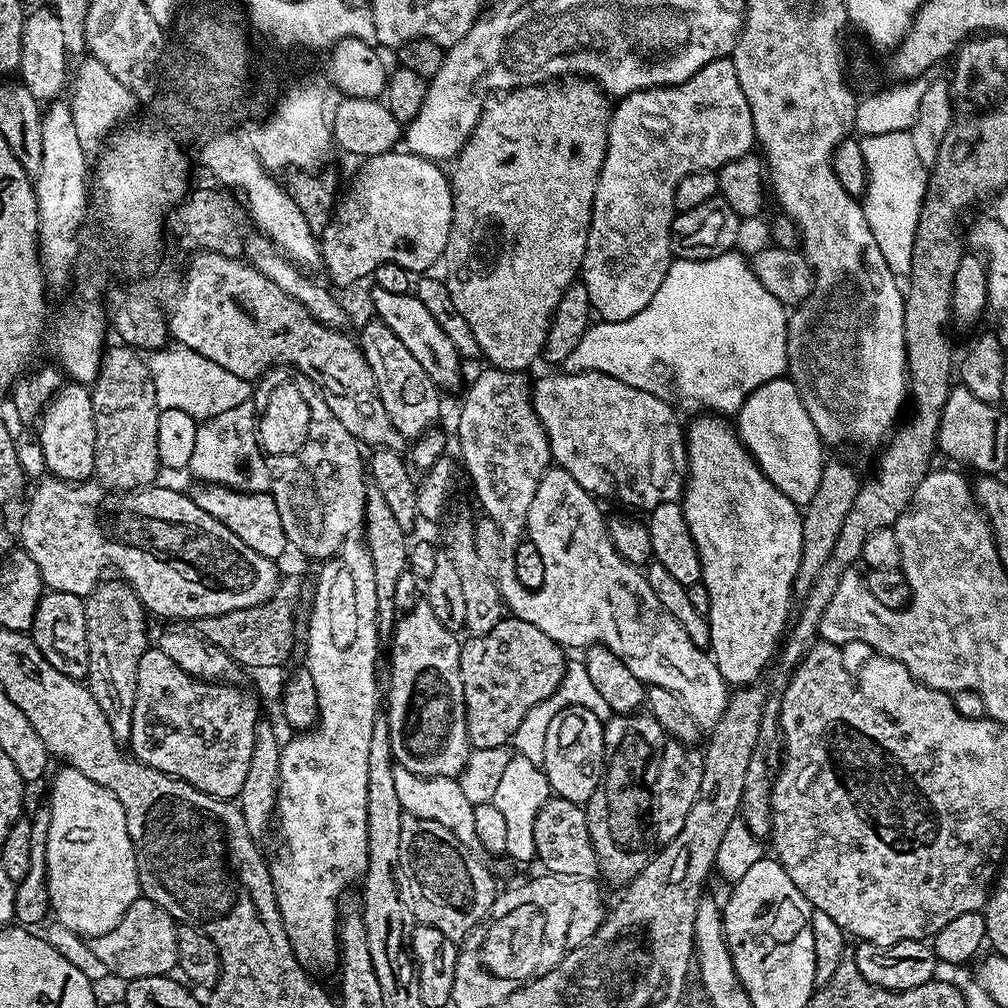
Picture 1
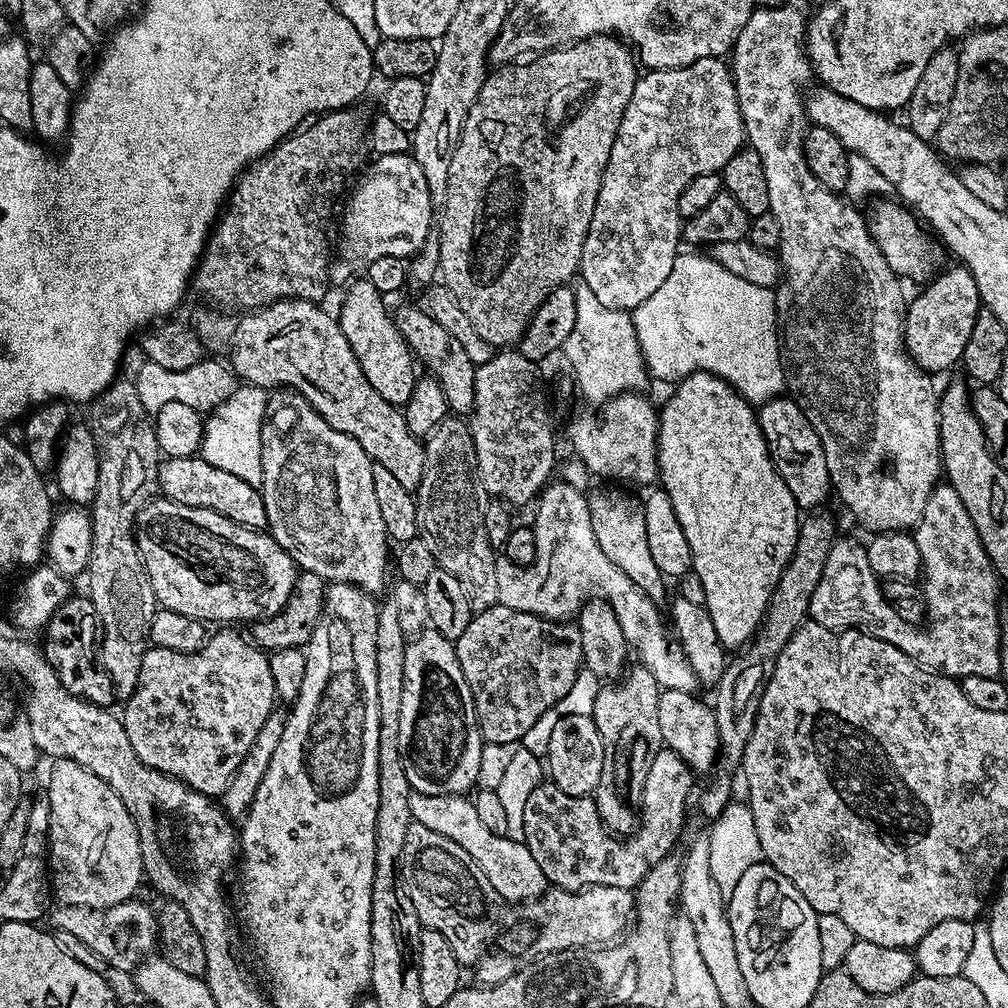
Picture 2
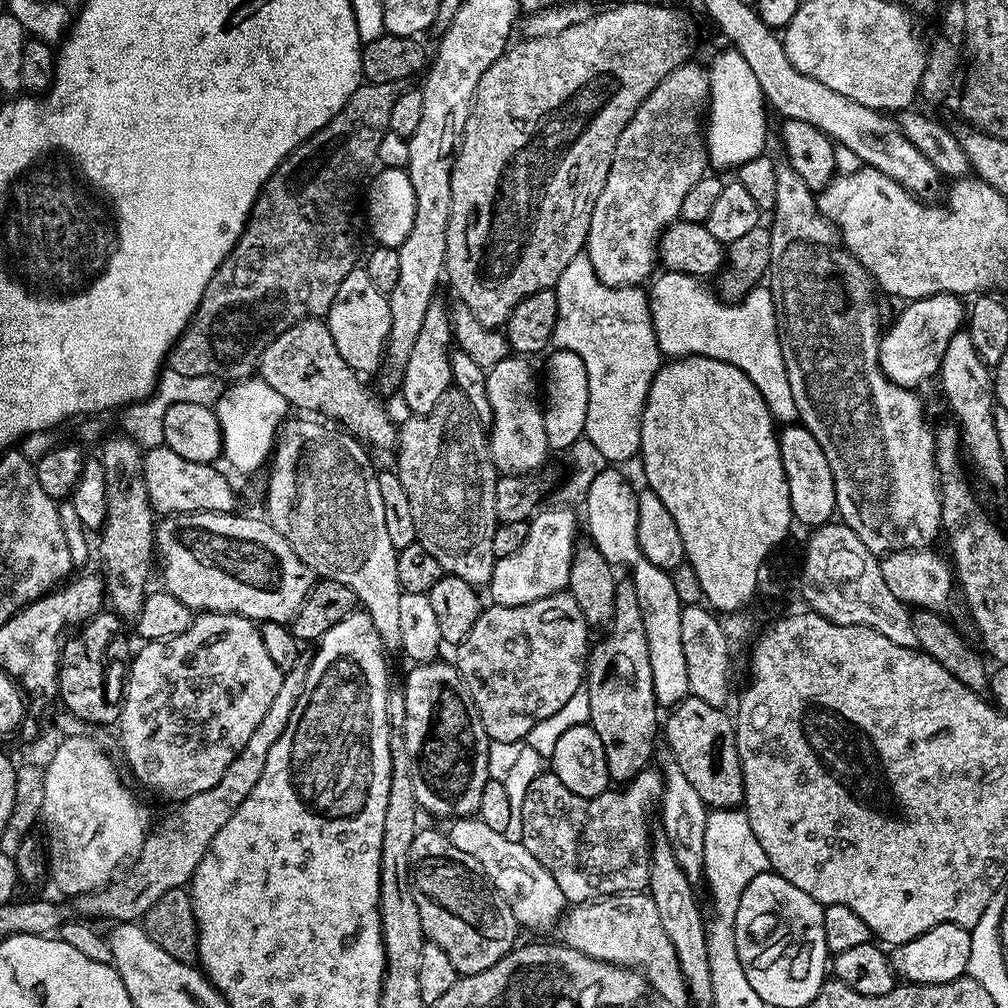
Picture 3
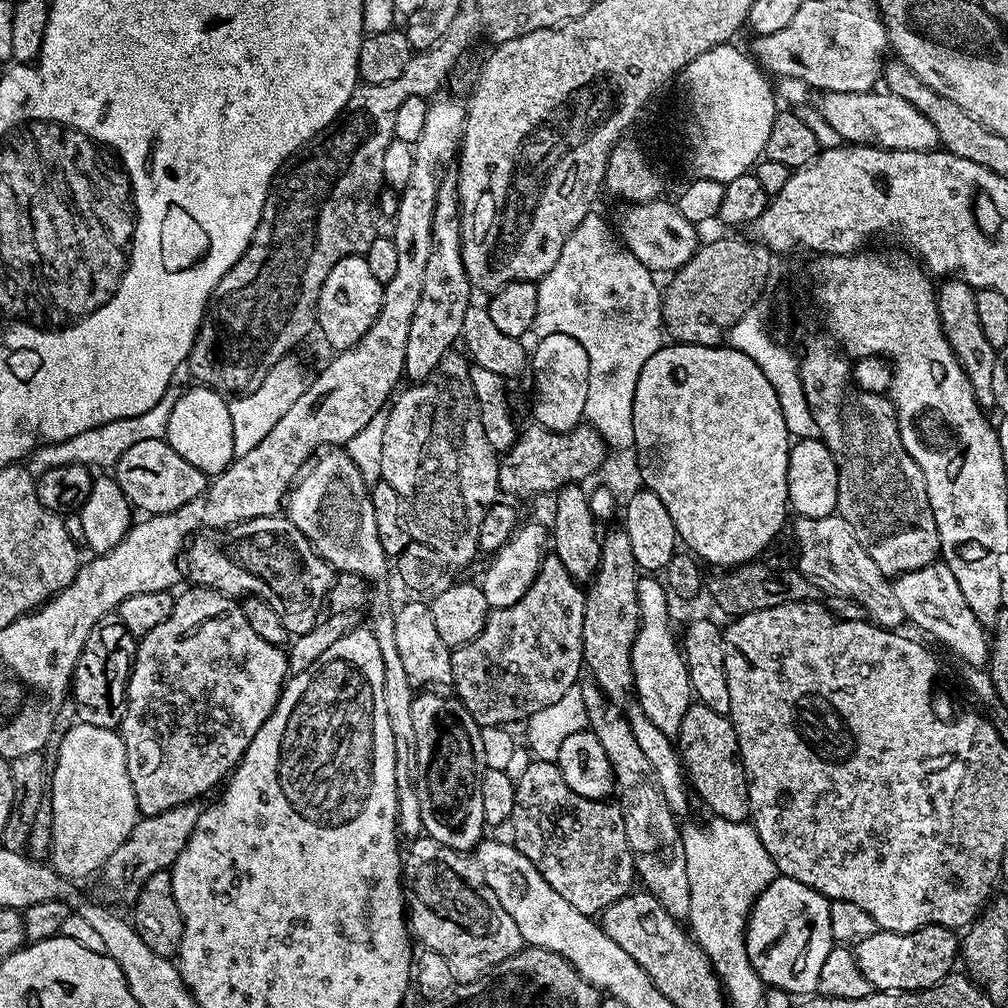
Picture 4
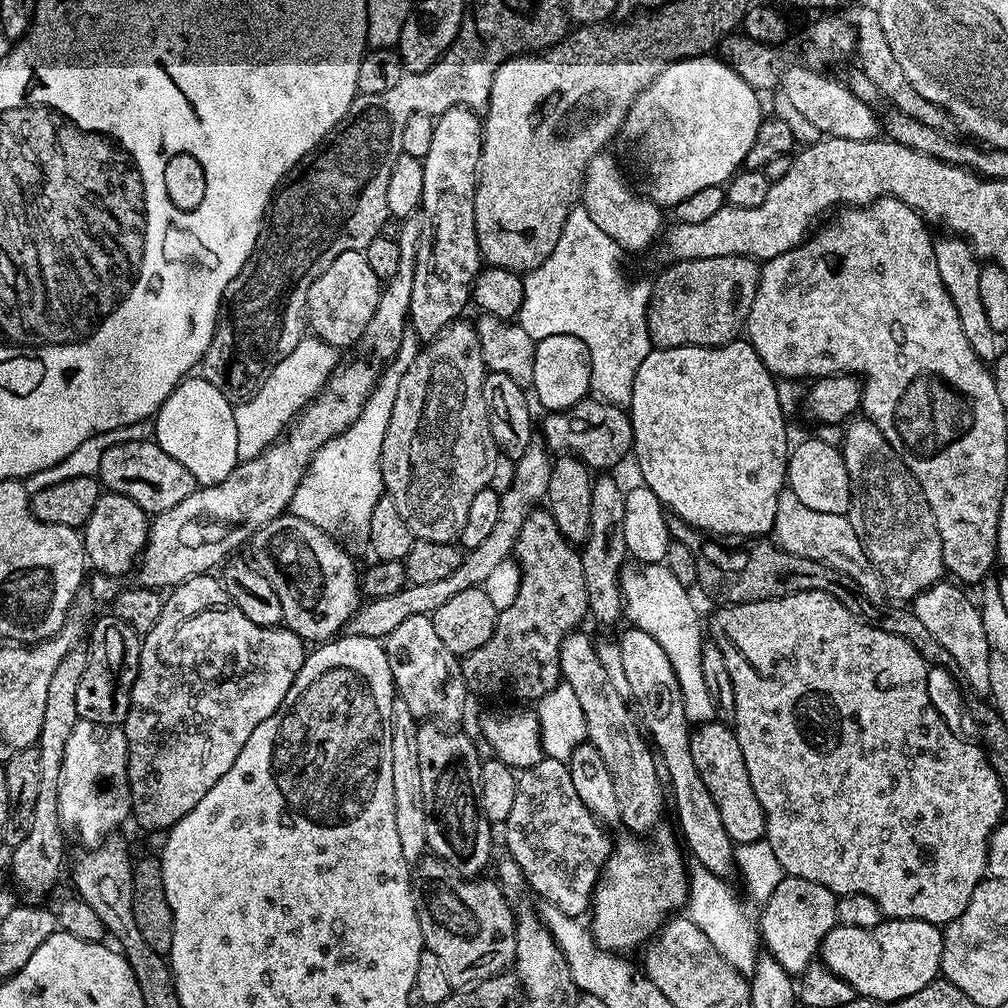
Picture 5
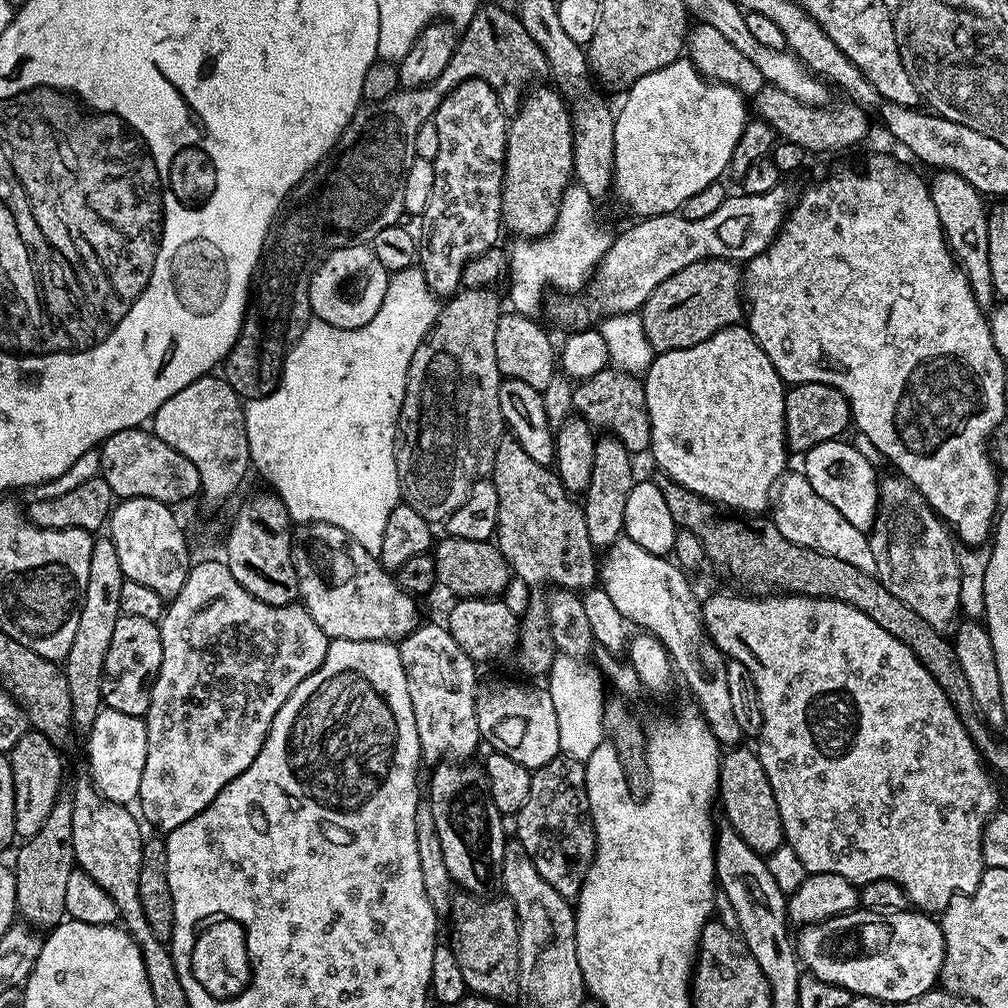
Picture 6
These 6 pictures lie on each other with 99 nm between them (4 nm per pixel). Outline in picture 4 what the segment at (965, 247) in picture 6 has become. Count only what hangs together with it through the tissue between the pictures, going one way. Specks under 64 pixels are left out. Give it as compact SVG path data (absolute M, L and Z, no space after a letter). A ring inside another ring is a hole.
M948 278L939 285L936 305L940 311L940 325L966 378L970 378L970 386L974 390L976 401L981 408L991 409L994 405L994 386L990 386L990 381L994 378L994 358L998 350L990 346L990 342L986 342L986 334L982 334L982 322L978 322L976 292L961 279Z

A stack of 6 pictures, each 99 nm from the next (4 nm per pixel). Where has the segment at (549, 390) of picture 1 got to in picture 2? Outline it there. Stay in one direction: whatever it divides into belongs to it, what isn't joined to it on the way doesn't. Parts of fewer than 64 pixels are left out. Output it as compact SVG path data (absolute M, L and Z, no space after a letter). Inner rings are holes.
M624 392L613 400L603 401L601 408L604 409L597 416L588 412L585 416L574 417L568 428L568 440L577 458L604 482L619 482L624 486L657 483L660 467L656 439L660 417L657 405L652 405L646 397L638 392Z

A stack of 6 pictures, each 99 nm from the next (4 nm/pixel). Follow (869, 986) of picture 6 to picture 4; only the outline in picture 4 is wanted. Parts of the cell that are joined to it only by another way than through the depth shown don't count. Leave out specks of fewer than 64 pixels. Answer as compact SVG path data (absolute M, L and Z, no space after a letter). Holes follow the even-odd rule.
M931 924L913 932L882 932L862 938L854 946L856 961L870 978L873 989L881 992L916 992L934 986L953 971L958 960L958 936L953 929Z

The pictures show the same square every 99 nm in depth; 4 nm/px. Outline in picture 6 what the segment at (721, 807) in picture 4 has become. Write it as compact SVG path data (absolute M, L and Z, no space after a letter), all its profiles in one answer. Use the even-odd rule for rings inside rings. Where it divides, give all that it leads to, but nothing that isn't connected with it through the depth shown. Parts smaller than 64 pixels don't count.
M732 746L720 757L720 783L718 785L718 804L724 807L727 827L733 828L750 846L750 850L761 854L777 852L785 843L782 818L770 790L770 782L762 770L762 762L751 747Z

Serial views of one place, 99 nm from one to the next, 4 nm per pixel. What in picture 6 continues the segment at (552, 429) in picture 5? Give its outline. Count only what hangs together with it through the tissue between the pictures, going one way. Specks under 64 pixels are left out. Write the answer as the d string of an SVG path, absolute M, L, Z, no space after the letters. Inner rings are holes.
M603 370L597 373L596 376L593 376L592 379L581 379L573 387L572 406L583 419L588 421L593 429L599 430L599 428L604 428L600 430L615 436L628 452L633 454L639 454L639 452L647 453L650 448L650 430L648 429L646 413L642 407L644 393L641 385L639 383L632 384L632 380L633 377L629 373L619 370Z

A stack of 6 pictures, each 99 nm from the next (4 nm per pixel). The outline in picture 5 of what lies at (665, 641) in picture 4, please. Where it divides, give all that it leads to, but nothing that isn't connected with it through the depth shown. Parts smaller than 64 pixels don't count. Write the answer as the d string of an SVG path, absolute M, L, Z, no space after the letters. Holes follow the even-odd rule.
M628 626L625 629L625 632L618 636L623 669L626 670L627 681L633 690L635 711L662 761L662 768L670 785L670 800L671 803L672 800L676 803L680 832L692 847L695 859L700 864L714 874L731 877L731 872L737 871L736 849L730 834L726 834L726 826L722 826L722 814L718 814L714 797L710 795L710 790L706 790L706 782L702 782L698 766L694 766L694 754L690 754L692 732L683 706L678 675L675 674L670 658L658 644L657 638L652 638L650 634L636 627Z

